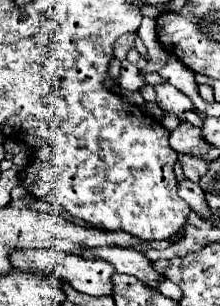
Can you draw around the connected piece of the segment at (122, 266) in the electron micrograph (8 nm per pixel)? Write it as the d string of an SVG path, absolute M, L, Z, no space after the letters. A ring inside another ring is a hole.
M117 245L93 247L93 249L83 251L83 255L85 257L105 259L105 261L109 261L115 267L115 271L127 273L127 275L135 275L135 277L143 279L149 287L155 287L155 281L161 279L161 275L155 275L155 269L151 267L151 261L143 253L139 253L135 249L117 247Z

